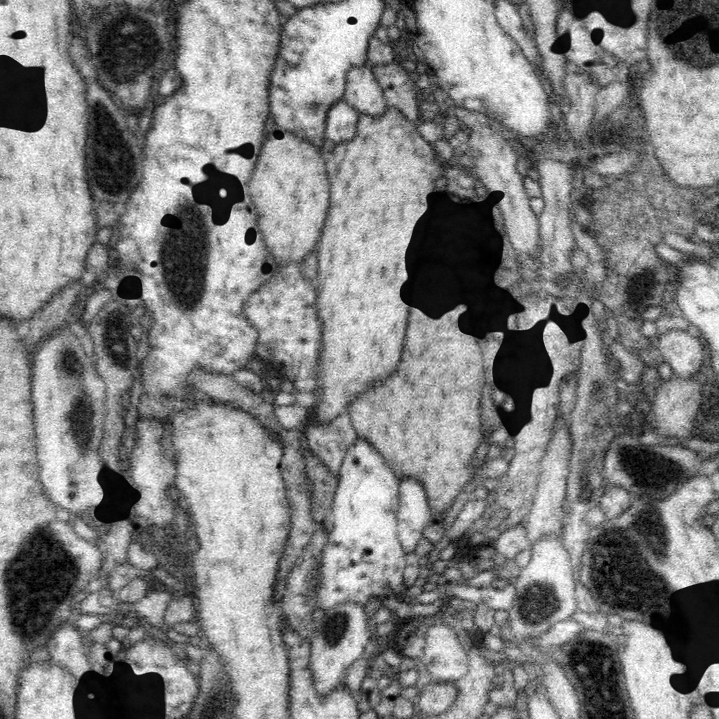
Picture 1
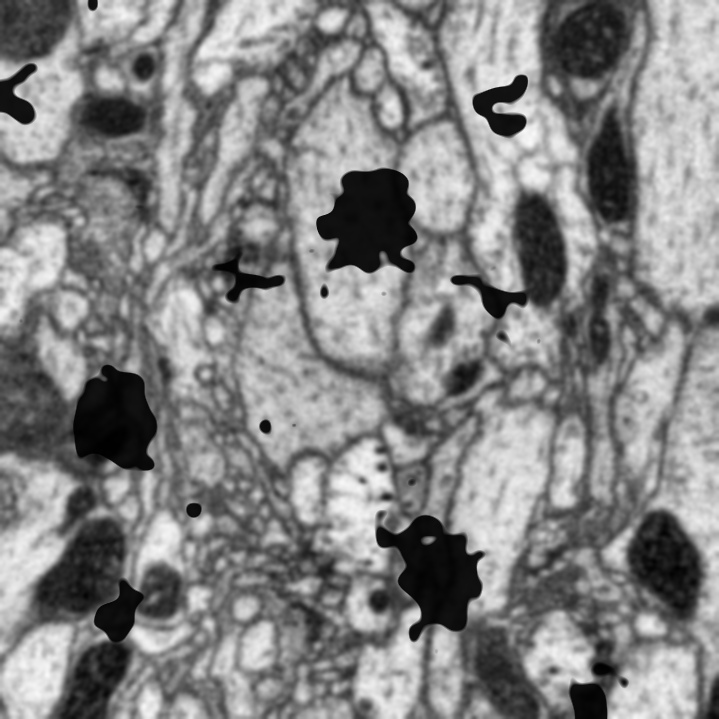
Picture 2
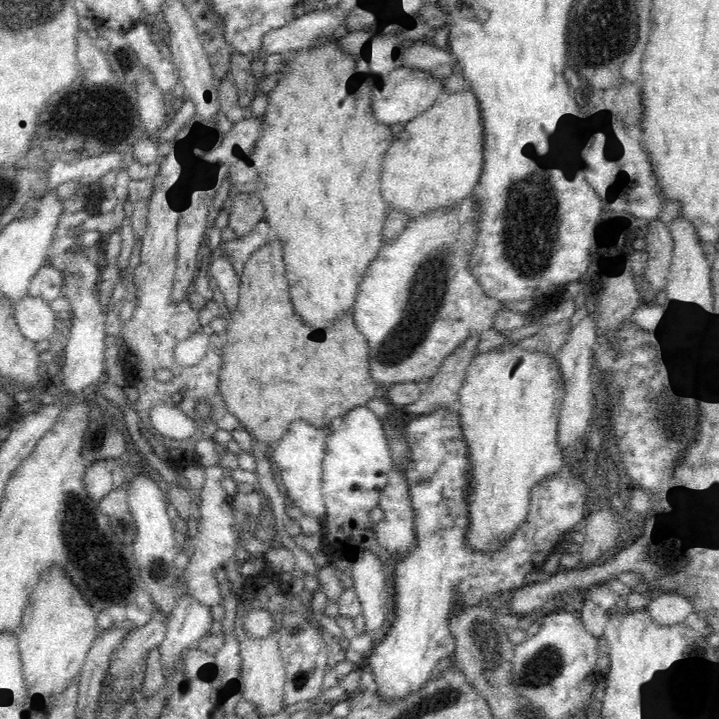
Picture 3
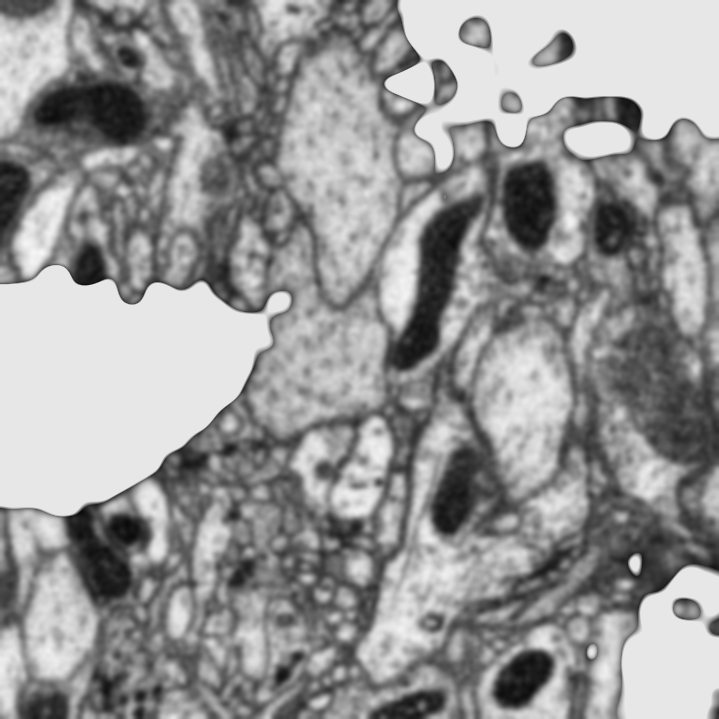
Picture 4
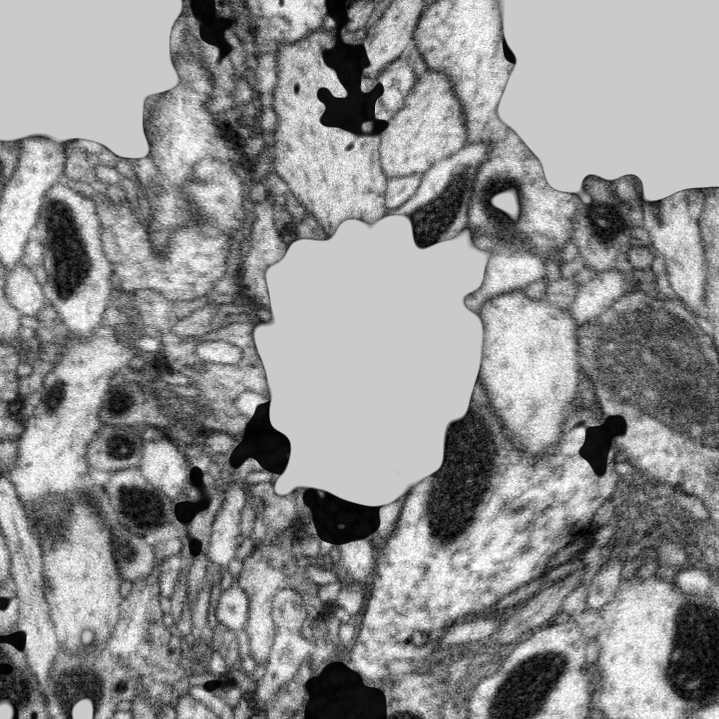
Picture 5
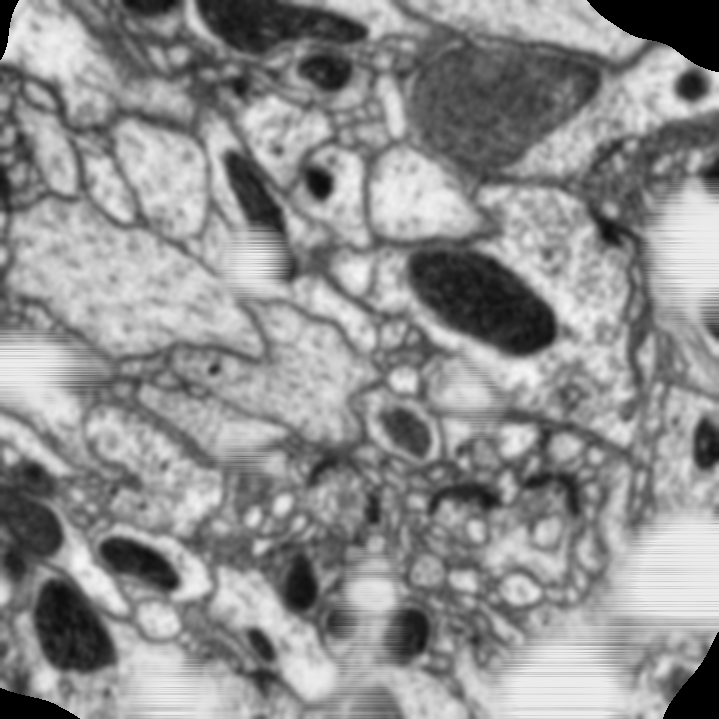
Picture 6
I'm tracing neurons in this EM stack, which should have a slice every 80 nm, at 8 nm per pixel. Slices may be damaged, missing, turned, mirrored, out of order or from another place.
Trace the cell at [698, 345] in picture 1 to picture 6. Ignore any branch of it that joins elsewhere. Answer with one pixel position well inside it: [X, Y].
[156, 620]

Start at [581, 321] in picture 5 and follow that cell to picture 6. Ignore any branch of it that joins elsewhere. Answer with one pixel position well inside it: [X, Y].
[386, 90]

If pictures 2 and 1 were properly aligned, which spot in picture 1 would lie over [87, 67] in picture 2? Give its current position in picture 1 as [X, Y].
[636, 73]

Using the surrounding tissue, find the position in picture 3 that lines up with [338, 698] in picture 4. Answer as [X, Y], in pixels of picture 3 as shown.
[356, 704]

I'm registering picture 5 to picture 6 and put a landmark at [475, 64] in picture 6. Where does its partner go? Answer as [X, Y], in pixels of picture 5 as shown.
[686, 340]

